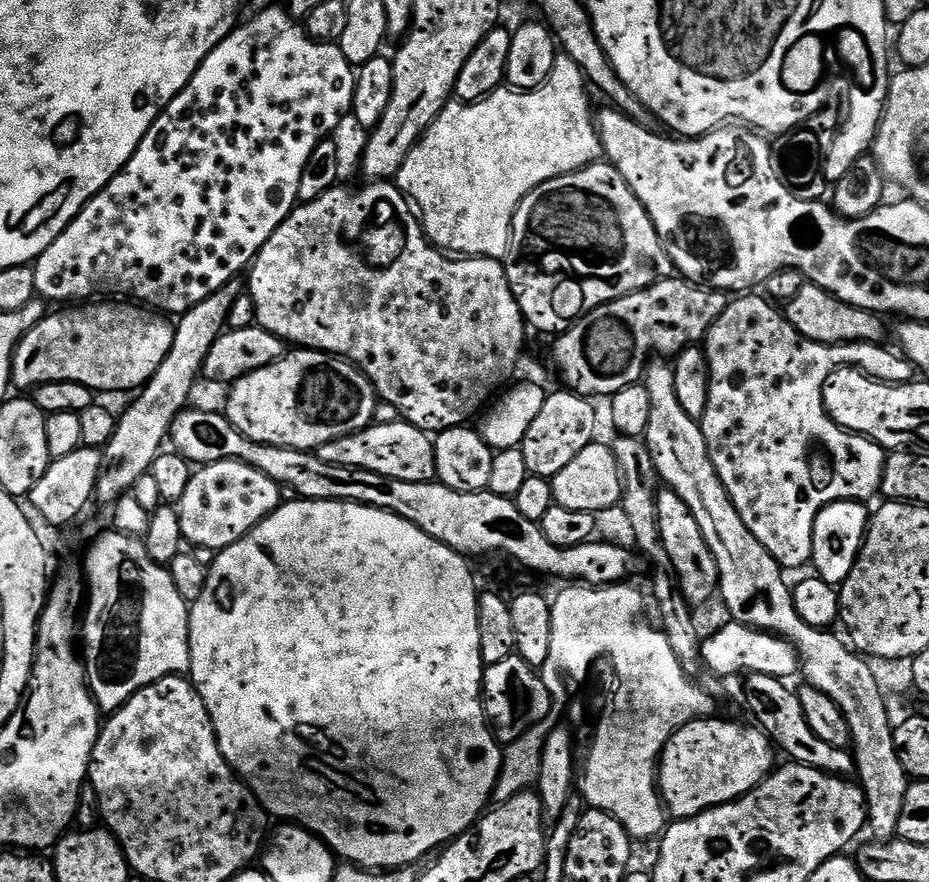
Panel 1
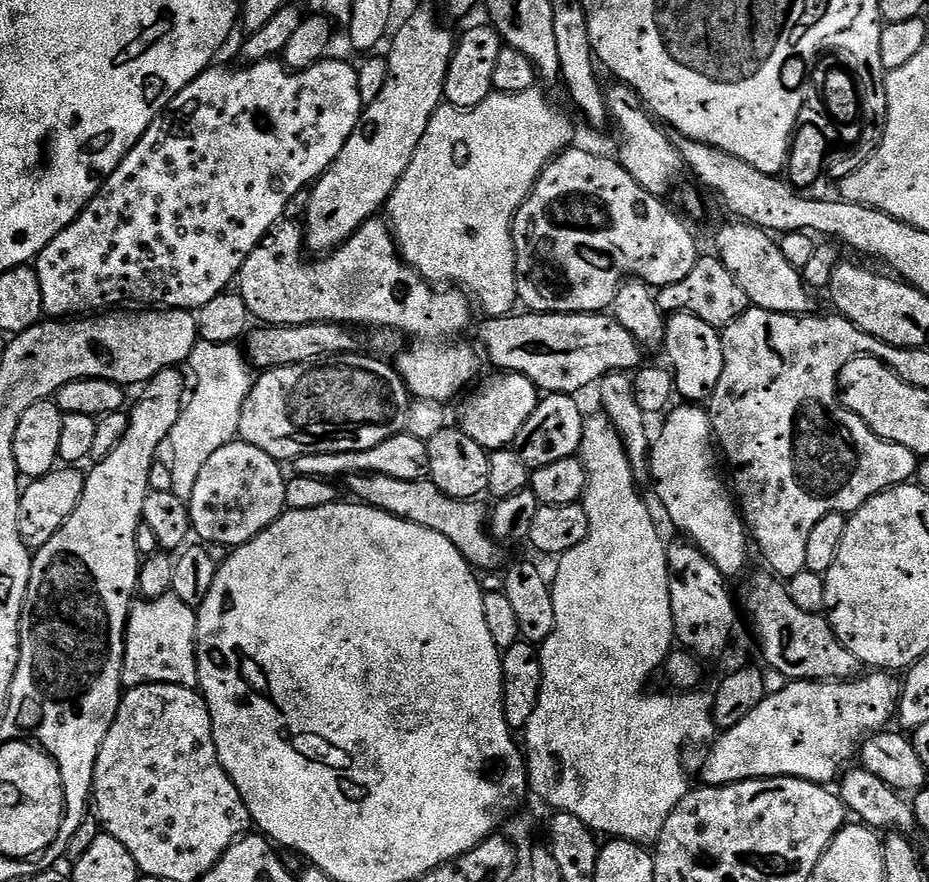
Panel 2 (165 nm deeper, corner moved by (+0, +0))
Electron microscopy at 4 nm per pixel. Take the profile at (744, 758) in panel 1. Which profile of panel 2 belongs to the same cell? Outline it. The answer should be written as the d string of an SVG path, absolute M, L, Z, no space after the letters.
M872 670L867 674L869 676L861 675L859 678L853 678L846 681L794 680L785 683L782 690L768 692L767 695L765 695L764 700L758 702L758 706L754 706L754 710L750 710L750 714L746 714L746 718L742 718L742 722L738 722L733 728L723 729L723 731L717 735L714 743L707 749L707 751L709 750L708 757L705 758L704 769L700 772L700 776L704 780L701 781L703 781L707 787L720 788L724 784L741 784L744 780L769 780L775 776L789 776L790 778L798 778L799 780L809 780L815 784L822 784L825 786L831 785L833 781L845 771L846 766L851 765L853 761L857 759L858 749L863 745L864 741L867 740L873 732L887 729L889 727L888 719L890 719L891 716L893 719L898 712L898 701L902 691L901 685L897 683L897 681L895 684L895 682L888 677L891 675L884 670Z

